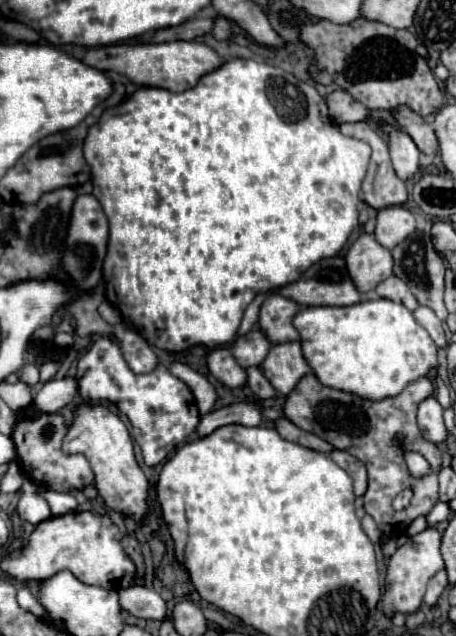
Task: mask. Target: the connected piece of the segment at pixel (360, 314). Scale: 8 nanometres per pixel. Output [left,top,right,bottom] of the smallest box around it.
[293,300,437,400]

